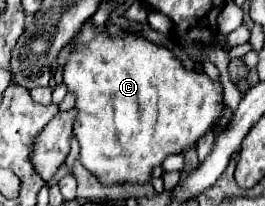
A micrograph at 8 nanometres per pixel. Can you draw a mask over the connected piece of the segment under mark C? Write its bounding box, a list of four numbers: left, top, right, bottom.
[64,18,224,186]

